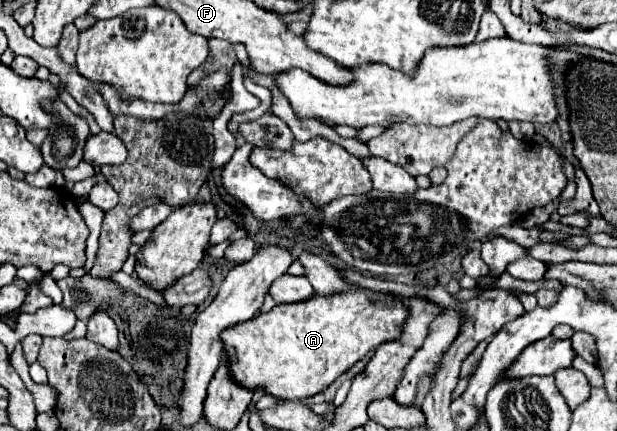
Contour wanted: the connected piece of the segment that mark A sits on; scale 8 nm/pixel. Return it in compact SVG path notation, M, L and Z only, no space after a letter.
M359 288L331 294L329 298L315 294L309 302L277 304L265 314L261 312L243 324L227 328L221 338L231 362L231 376L251 390L263 386L281 400L301 400L323 392L367 352L401 336L409 308L389 292L379 294L381 298L393 298L395 306L377 306Z

